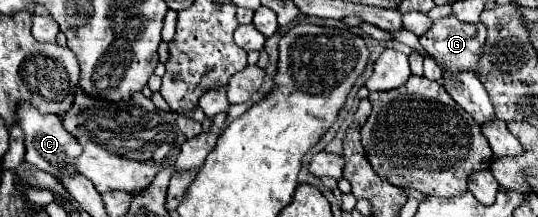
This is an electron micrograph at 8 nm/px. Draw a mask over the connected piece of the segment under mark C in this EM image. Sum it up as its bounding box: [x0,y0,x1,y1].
[18,103,82,179]

